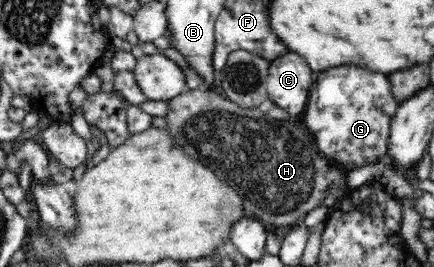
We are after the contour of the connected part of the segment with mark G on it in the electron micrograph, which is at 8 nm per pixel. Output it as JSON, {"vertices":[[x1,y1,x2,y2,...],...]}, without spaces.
{"vertices":[[339,66,327,72,319,72,317,80,309,90,306,110,303,112,305,114,303,114,303,122,315,138,319,154,339,169,351,167,349,170,353,170,385,159,390,125,398,106,399,103,395,101,394,94,391,93,389,76,379,71,365,70,365,67]]}

